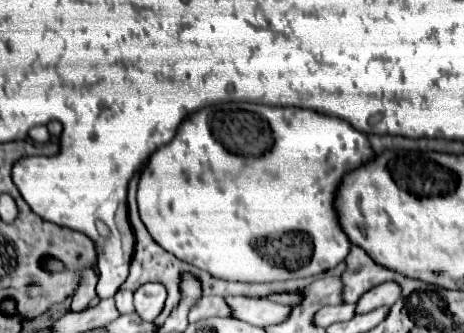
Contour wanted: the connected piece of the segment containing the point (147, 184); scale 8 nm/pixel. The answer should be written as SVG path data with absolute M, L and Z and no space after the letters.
M229 102L225 106L213 106L213 110L201 110L201 114L193 114L189 122L181 124L177 138L149 158L149 164L143 170L137 190L139 214L157 244L161 244L177 258L201 270L207 270L215 278L241 282L271 282L271 280L317 276L343 262L351 250L351 240L341 228L339 214L335 210L335 198L337 188L341 186L341 178L351 170L371 162L373 158L375 152L369 144L369 138L359 130L353 130L349 122L341 122L341 118L325 118L325 114L313 114L313 110L277 110L277 106L273 108L273 106L253 106L249 102Z

